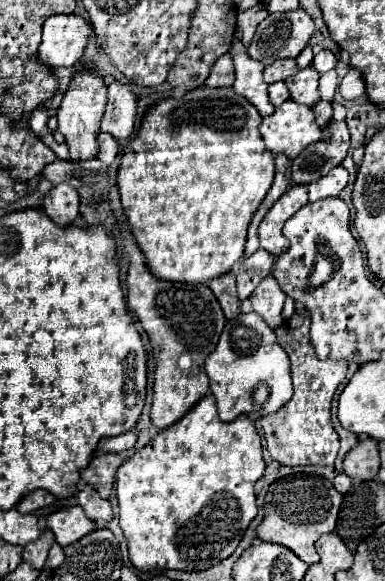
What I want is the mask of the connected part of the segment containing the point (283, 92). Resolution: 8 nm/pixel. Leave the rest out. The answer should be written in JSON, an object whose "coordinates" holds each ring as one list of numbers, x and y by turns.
{"coordinates":[[275,81,273,85,269,85,269,101,277,107,281,101,287,101,289,97,289,91,285,87,283,81]]}

